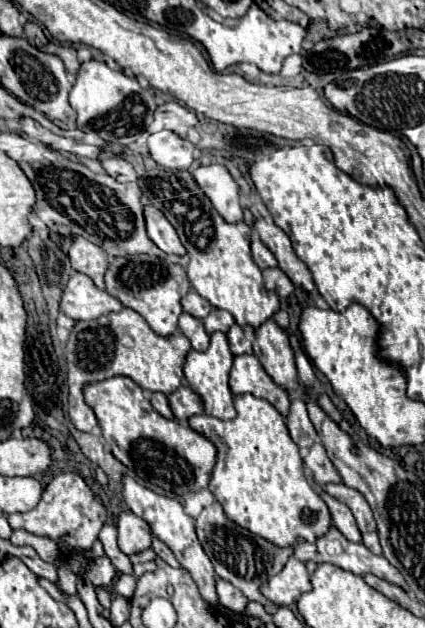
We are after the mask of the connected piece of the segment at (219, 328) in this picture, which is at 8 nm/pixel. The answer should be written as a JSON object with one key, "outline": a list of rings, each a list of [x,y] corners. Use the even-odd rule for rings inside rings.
{"outline":[[[211,310],[209,316],[203,318],[203,324],[205,324],[205,332],[207,334],[213,334],[213,332],[227,332],[233,324],[233,316],[229,316],[229,312],[225,310]]]}

